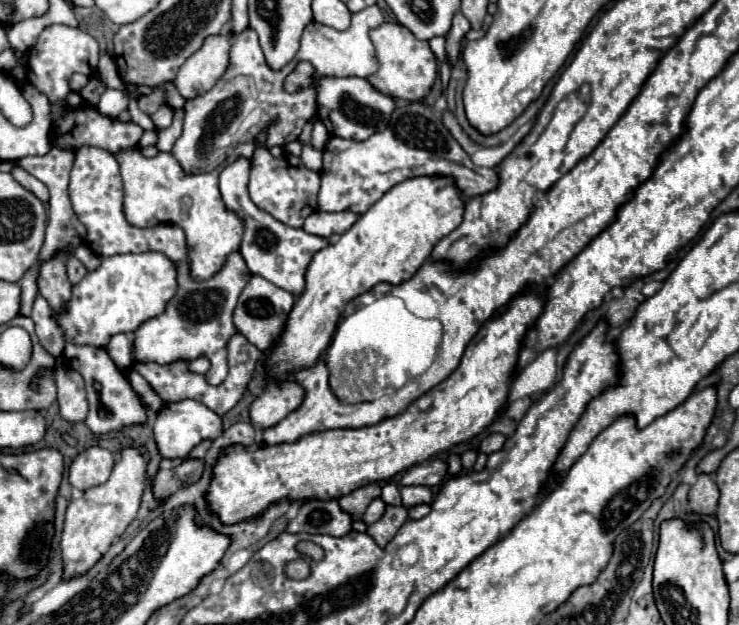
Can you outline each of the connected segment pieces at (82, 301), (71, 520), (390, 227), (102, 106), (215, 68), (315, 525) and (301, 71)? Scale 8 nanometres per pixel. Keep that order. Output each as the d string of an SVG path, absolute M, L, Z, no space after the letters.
M159 251L127 253L105 257L97 271L73 287L73 297L65 311L57 315L65 337L75 339L77 345L105 347L115 333L135 333L137 327L155 315L161 315L177 293L177 265Z
M143 447L123 449L119 461L115 463L107 483L91 487L81 499L73 499L65 513L65 525L61 535L61 565L63 579L85 575L111 547L111 543L123 535L127 525L135 519L141 495L145 489L145 469L149 455Z
M413 177L389 189L375 205L359 215L351 229L339 235L329 247L321 249L309 263L305 291L297 297L285 331L269 355L269 371L279 377L279 373L291 373L293 369L313 365L331 343L347 301L367 293L381 281L399 285L413 277L431 257L435 243L463 221L463 213L465 199L453 177Z
M105 89L101 93L101 99L97 103L97 111L105 117L117 117L123 109L127 109L127 93L115 91L115 89Z
M219 33L217 37L207 37L205 45L181 65L175 87L185 99L195 99L207 93L229 67L229 49L233 43L233 33Z
M309 499L301 509L299 515L289 521L287 531L289 533L327 533L333 537L343 537L351 531L353 519L341 511L339 503L335 499Z
M301 63L301 65L295 69L295 73L293 73L291 77L287 77L287 81L285 81L287 91L297 91L297 89L309 85L309 81L311 81L311 73L313 73L311 67L305 65L305 63Z

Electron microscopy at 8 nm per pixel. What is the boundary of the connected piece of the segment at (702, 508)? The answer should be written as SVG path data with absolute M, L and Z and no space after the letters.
M701 473L697 477L697 483L689 491L691 511L699 513L699 515L715 515L717 501L719 501L719 489L717 489L715 481L711 479L711 475Z

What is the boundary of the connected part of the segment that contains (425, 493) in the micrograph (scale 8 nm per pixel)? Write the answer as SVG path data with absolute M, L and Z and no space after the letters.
M401 487L401 499L403 499L403 507L409 509L421 503L431 503L433 493L429 487Z

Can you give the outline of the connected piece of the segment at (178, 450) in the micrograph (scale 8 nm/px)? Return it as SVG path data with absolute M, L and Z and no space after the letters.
M193 399L165 405L159 411L157 421L153 425L157 449L159 449L161 457L165 457L165 459L187 459L195 445L199 445L203 439L217 439L221 433L223 433L221 417L217 413L213 413L209 407L205 407Z

